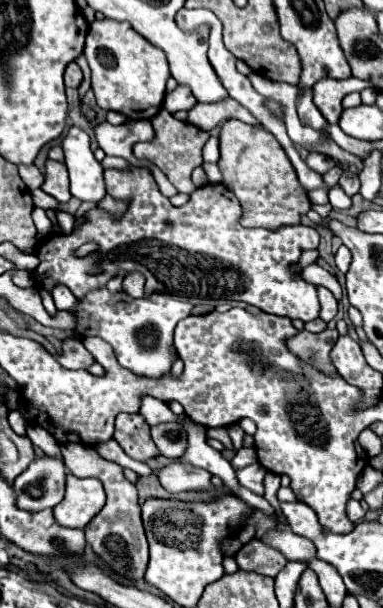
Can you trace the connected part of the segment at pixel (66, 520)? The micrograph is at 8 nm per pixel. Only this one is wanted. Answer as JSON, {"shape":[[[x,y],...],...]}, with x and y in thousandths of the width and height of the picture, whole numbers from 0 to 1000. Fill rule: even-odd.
{"shape":[[[175,778],[170,817],[138,834],[144,857],[164,867],[217,870],[274,831],[274,808],[258,788],[206,788]]]}

